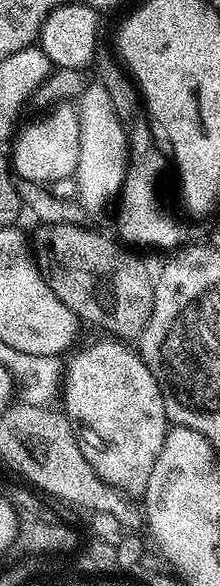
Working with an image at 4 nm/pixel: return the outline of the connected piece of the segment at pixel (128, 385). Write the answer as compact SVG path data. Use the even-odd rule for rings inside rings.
M102 338L106 340L98 340L95 344L90 344L87 348L82 348L70 361L65 361L64 364L64 392L66 388L66 408L64 407L64 414L69 418L70 424L74 427L74 434L78 437L79 444L82 445L82 453L84 458L88 458L88 462L92 466L92 470L96 470L96 474L110 484L117 488L119 492L125 494L127 497L135 498L141 497L145 493L148 486L148 478L152 478L152 466L156 462L156 458L160 454L160 450L166 441L166 434L168 431L168 421L166 418L166 400L162 396L163 387L158 383L158 379L153 376L148 370L148 366L142 361L141 355L137 351L134 352L129 343L123 342L118 338Z

